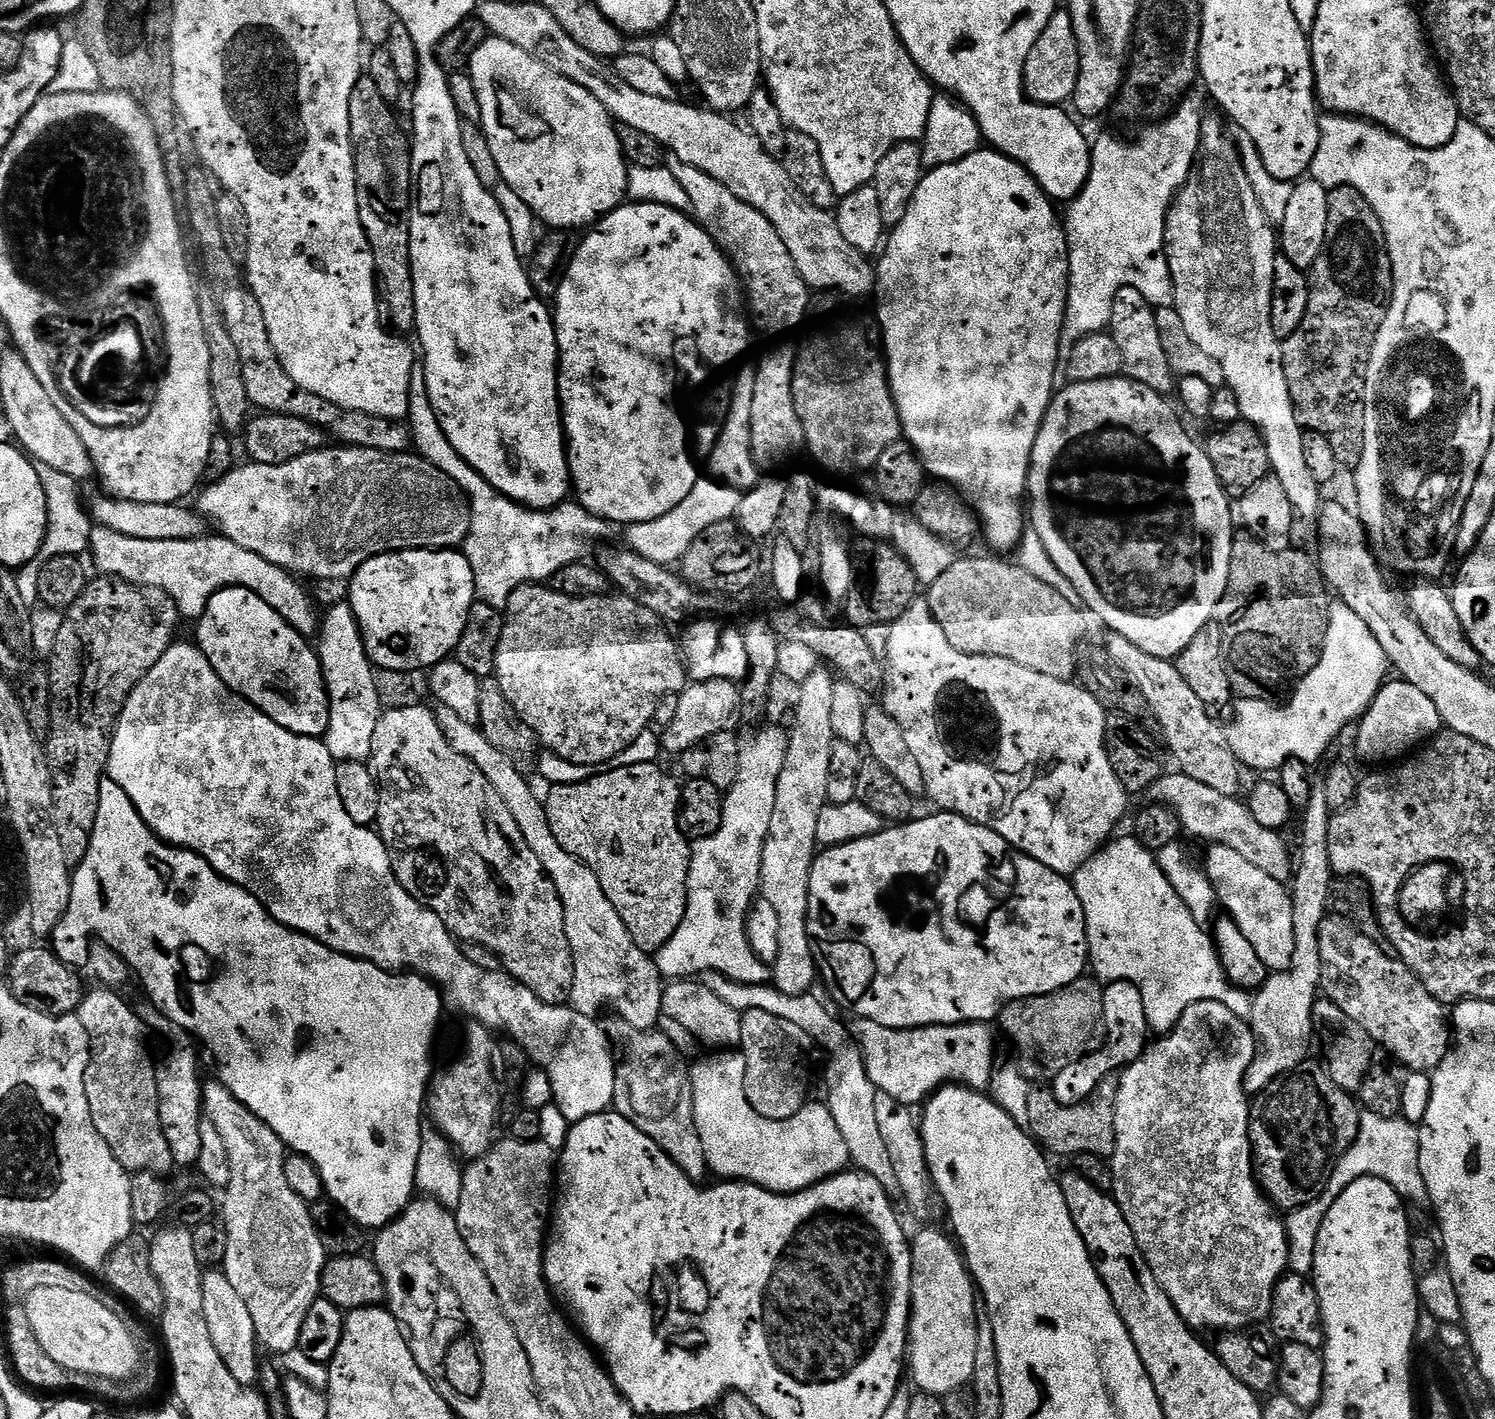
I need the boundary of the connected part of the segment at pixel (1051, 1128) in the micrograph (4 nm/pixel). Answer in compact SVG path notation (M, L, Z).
M1113 1074L1105 1078L1097 1086L1096 1093L1084 1103L1066 1106L1060 1104L1047 1087L1037 1087L1030 1094L1030 1118L1027 1127L1049 1153L1057 1152L1060 1156L1111 1157L1116 1148L1116 1095L1119 1089L1120 1077Z

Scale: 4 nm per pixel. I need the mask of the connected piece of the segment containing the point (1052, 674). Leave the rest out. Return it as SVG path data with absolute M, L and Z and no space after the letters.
M992 556L953 559L950 570L927 585L928 606L942 628L946 642L962 654L1006 658L1010 662L1018 662L1018 666L1026 666L1026 670L1038 670L1038 674L1046 674L1046 678L1072 680L1076 675L1076 653L1084 636L1085 613L1077 605L1066 602L1066 598L1046 586L1046 582L1038 582L1038 578L1020 567L1019 563L1012 561L1011 564L1008 558Z

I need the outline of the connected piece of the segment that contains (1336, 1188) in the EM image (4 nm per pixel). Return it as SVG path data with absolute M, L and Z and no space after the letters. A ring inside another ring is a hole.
M1363 1111L1360 1116L1360 1129L1356 1135L1356 1141L1344 1152L1333 1165L1331 1174L1328 1176L1327 1184L1322 1190L1322 1194L1314 1202L1302 1206L1297 1212L1291 1213L1286 1220L1286 1231L1288 1233L1288 1268L1295 1275L1311 1277L1314 1266L1314 1254L1318 1246L1318 1230L1322 1230L1322 1222L1334 1202L1341 1196L1346 1186L1363 1176L1377 1177L1384 1180L1388 1185L1394 1186L1394 1190L1405 1201L1428 1200L1426 1182L1422 1178L1420 1169L1420 1129L1409 1120L1394 1117L1379 1117L1378 1114Z

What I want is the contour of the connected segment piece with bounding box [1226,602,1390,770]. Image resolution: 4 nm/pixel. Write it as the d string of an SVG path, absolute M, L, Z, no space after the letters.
M1339 602L1329 603L1326 642L1322 646L1318 666L1314 666L1314 670L1310 670L1310 674L1306 674L1306 678L1302 678L1302 682L1296 685L1287 703L1277 706L1267 700L1235 701L1231 709L1232 725L1227 725L1226 731L1236 759L1257 770L1278 770L1287 760L1301 760L1303 764L1315 766L1327 754L1328 747L1343 734L1344 728L1351 729L1359 721L1389 676L1390 665L1386 654L1382 646L1378 646L1374 634L1370 634L1366 622L1362 622L1362 618L1358 618L1350 606Z

